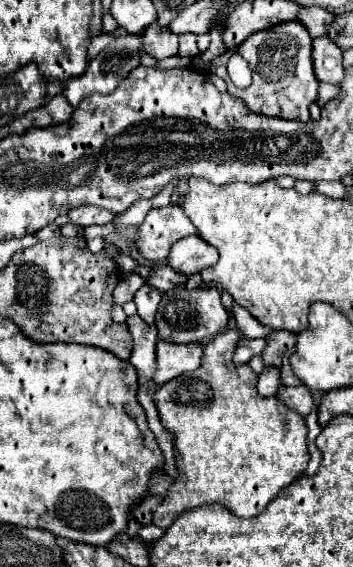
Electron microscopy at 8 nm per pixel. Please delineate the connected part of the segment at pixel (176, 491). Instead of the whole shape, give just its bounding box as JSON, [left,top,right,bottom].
[154,328,310,528]

